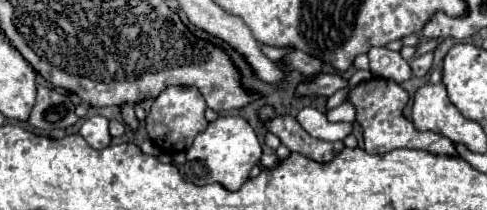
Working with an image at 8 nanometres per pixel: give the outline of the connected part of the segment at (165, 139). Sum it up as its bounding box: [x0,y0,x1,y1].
[145,86,209,154]

